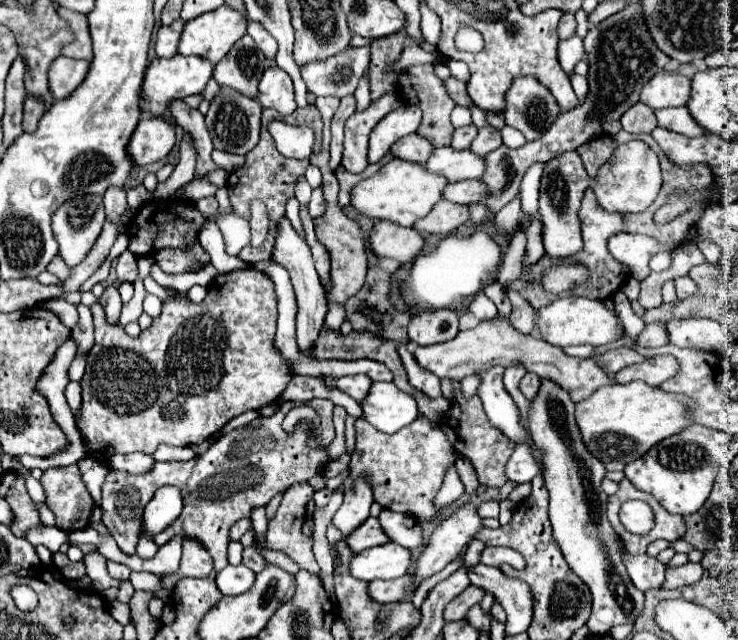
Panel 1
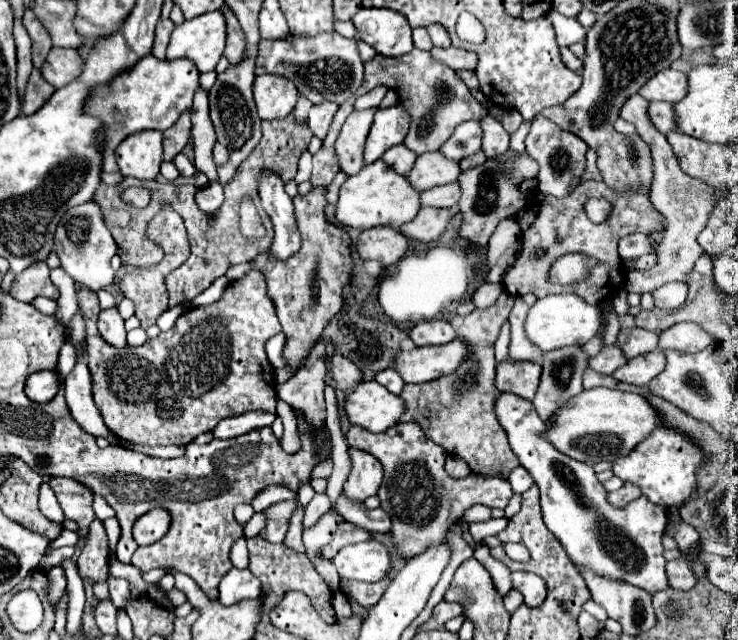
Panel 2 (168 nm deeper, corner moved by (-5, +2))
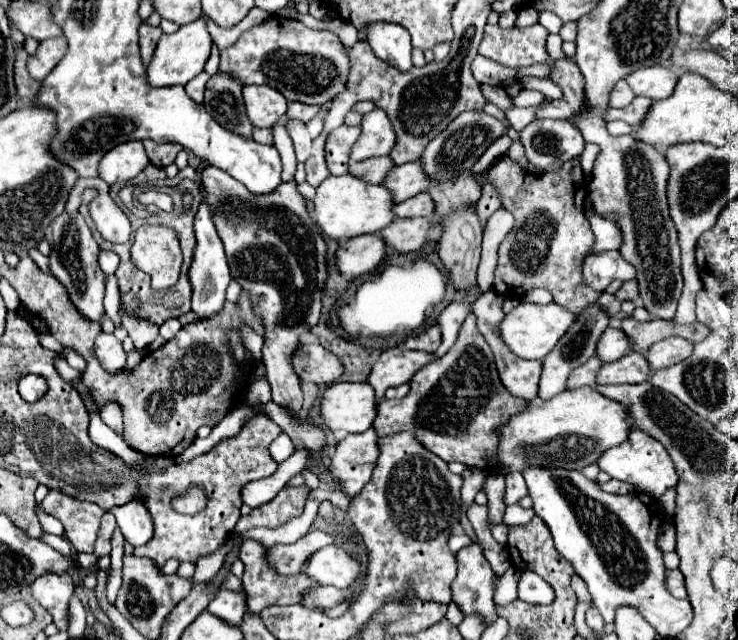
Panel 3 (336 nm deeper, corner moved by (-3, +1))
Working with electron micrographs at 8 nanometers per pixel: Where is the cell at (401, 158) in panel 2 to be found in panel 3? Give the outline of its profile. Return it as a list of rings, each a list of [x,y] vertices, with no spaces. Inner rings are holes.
[[[386,155],[386,157],[366,159],[360,163],[350,163],[348,173],[356,175],[360,179],[368,179],[368,183],[382,183],[392,167],[394,167],[394,161],[390,155]]]

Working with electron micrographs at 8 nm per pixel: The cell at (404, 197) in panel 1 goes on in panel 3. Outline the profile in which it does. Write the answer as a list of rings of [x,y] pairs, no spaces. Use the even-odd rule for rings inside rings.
[[[348,173],[340,177],[328,177],[316,189],[314,219],[322,229],[322,233],[330,239],[356,237],[364,233],[380,233],[386,225],[390,225],[396,219],[394,205],[396,203],[392,201],[392,193],[384,185],[372,185]]]

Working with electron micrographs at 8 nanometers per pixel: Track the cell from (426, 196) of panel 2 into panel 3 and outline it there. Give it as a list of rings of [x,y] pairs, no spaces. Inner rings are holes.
[[[418,193],[396,205],[396,217],[432,217],[436,203],[428,193]]]

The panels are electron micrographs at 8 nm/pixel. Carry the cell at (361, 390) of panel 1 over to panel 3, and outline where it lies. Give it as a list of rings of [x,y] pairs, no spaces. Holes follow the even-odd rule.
[[[302,345],[294,357],[294,371],[302,381],[328,387],[344,373],[344,363],[322,345]]]

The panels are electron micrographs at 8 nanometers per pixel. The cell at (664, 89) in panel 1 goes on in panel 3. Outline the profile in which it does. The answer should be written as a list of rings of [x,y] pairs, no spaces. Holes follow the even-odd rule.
[[[644,67],[640,71],[634,71],[634,75],[628,75],[628,85],[636,95],[650,97],[650,99],[666,99],[672,95],[674,87],[678,83],[678,73],[670,67]]]

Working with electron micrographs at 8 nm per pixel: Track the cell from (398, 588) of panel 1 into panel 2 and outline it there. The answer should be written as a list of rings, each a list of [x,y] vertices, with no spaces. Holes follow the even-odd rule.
[[[382,580],[382,582],[346,582],[346,598],[358,602],[360,606],[374,606],[378,602],[378,598],[384,594],[386,586],[390,580]]]

